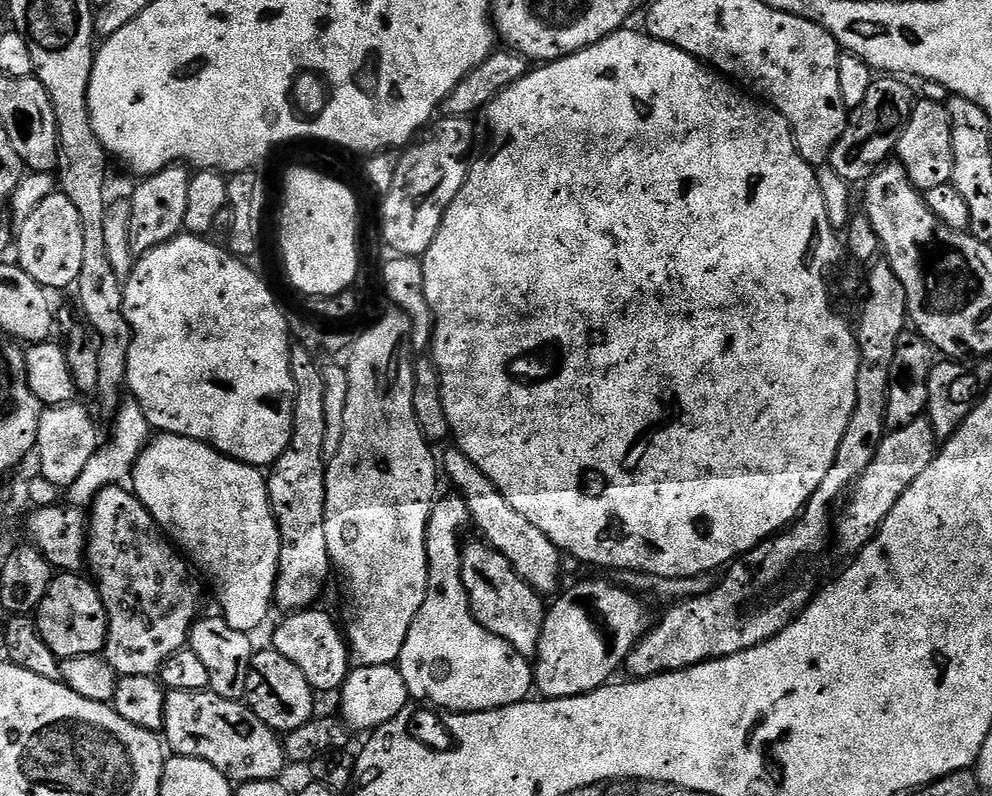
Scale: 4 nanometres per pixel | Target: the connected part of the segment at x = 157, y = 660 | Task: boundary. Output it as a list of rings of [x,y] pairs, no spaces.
[[[112,484],[109,488],[103,488],[96,499],[90,505],[90,515],[88,516],[88,538],[90,541],[90,564],[96,569],[90,573],[96,589],[100,591],[100,597],[104,603],[104,609],[108,615],[108,637],[104,640],[103,657],[110,662],[110,666],[115,670],[117,677],[121,676],[156,676],[160,669],[164,667],[165,662],[171,656],[185,651],[188,644],[188,634],[193,624],[196,623],[200,612],[200,588],[196,585],[196,580],[192,577],[193,569],[189,561],[170,543],[167,536],[160,531],[146,506],[140,501],[139,495],[135,491],[127,492],[127,487],[119,484]]]

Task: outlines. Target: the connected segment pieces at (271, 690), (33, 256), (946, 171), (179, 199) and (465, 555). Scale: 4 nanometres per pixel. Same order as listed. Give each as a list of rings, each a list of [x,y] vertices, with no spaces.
[[[274,650],[267,651],[257,651],[253,655],[252,668],[248,672],[246,703],[255,716],[262,718],[262,722],[266,722],[266,726],[270,726],[273,732],[287,734],[298,730],[298,726],[306,726],[306,722],[314,718],[318,696],[310,682],[306,682],[306,674],[302,674],[302,670],[298,670],[290,658],[282,658],[282,654]]]
[[[62,192],[48,195],[34,208],[29,218],[21,221],[16,234],[17,263],[46,290],[73,287],[81,273],[83,259],[83,235],[81,218],[74,202]]]
[[[917,99],[912,105],[910,118],[900,131],[895,155],[906,170],[908,183],[921,193],[934,190],[934,186],[949,183],[954,170],[954,138],[950,134],[950,114],[947,107],[938,102]]]
[[[187,167],[163,168],[152,176],[145,176],[130,193],[130,250],[133,257],[144,256],[150,250],[170,242],[185,231],[186,201],[190,191],[190,172]]]
[[[487,542],[480,544],[463,545],[460,554],[460,579],[464,581],[468,591],[468,600],[472,603],[472,614],[476,621],[490,634],[501,636],[518,654],[532,658],[539,653],[540,639],[542,638],[542,628],[544,626],[544,617],[546,615],[546,604],[543,604],[541,593],[533,590],[530,585],[506,562],[506,558],[498,550],[494,550],[492,545]]]

